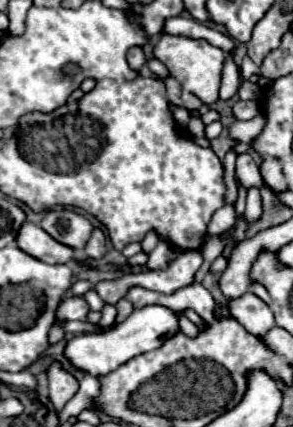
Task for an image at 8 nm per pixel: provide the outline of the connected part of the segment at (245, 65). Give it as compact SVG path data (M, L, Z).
M246 55L242 61L242 64L240 66L240 73L242 80L249 80L249 78L256 74L259 77L262 76L262 73L260 71L260 67L257 66L248 55Z

